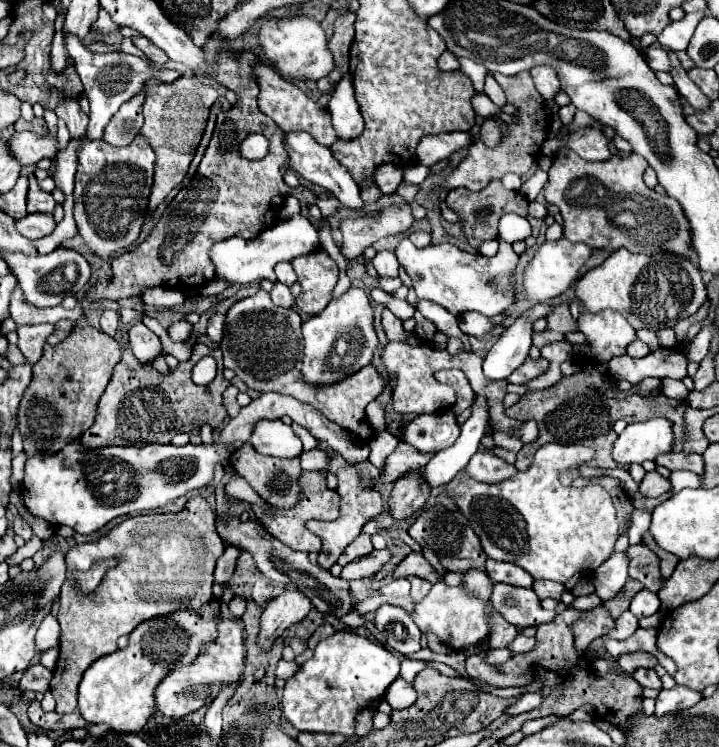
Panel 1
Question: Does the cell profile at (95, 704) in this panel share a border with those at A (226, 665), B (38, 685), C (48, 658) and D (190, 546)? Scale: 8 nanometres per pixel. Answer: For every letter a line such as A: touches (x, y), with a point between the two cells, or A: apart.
A: touches (184, 665)
B: apart
C: apart
D: touches (85, 671)

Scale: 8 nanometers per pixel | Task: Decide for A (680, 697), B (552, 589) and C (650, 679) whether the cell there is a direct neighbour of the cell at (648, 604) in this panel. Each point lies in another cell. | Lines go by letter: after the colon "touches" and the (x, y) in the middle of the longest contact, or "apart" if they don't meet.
A: apart
B: apart
C: apart

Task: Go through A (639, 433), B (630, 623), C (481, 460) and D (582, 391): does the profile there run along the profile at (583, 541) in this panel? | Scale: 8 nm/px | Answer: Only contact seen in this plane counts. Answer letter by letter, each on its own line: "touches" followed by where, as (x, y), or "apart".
A: apart
B: apart
C: touches (488, 482)
D: touches (557, 443)

